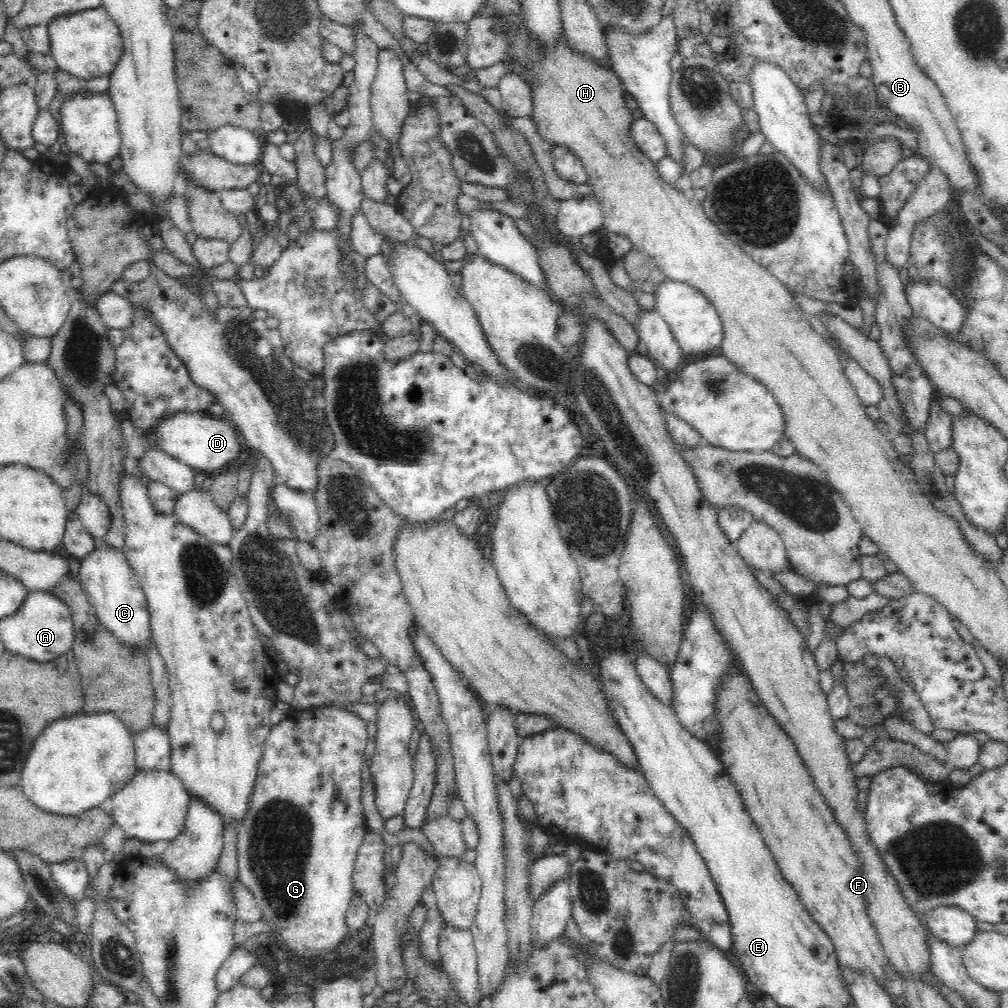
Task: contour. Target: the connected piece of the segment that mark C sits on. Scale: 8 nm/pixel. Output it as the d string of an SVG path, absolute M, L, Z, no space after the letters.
M96 542L94 550L82 558L76 579L99 622L113 632L116 638L143 650L146 642L151 640L150 623L148 623L150 615L142 587L123 549L112 548L105 542Z

